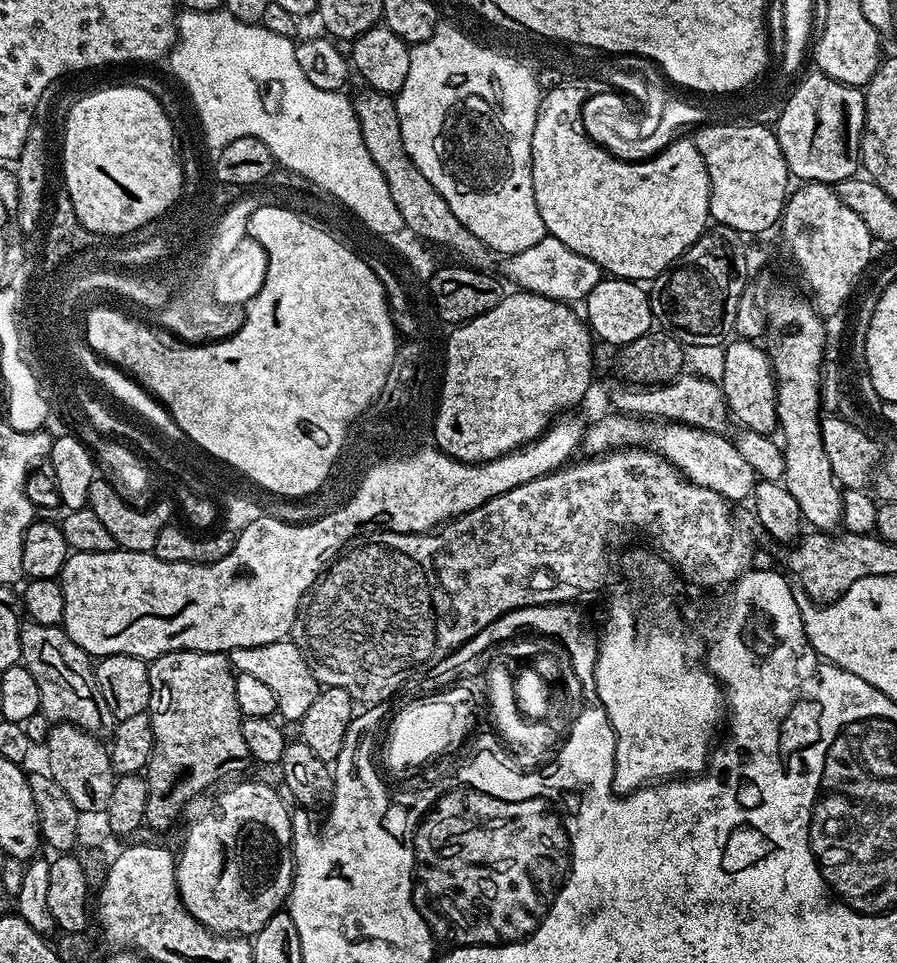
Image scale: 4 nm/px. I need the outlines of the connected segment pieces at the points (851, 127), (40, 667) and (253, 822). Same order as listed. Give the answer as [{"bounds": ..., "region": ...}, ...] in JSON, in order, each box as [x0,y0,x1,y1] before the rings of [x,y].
[{"bounds":[774,70,864,186],"region":[[[812,70],[812,73],[793,90],[792,97],[783,101],[774,131],[778,138],[778,146],[786,158],[788,171],[795,179],[797,176],[797,181],[835,186],[838,182],[857,175],[862,168],[860,139],[864,133],[863,91],[825,76],[819,70]]]},{"bounds":[20,622,114,738],"region":[[[28,622],[21,627],[20,637],[20,658],[38,684],[42,716],[45,716],[48,722],[73,724],[97,738],[103,737],[103,732],[104,735],[111,733],[114,717],[96,685],[93,657],[83,652],[60,626],[42,626]]]},{"bounds":[176,780,293,937],"region":[[[248,780],[222,793],[216,809],[189,826],[184,836],[184,849],[176,856],[176,885],[180,891],[180,901],[188,913],[199,924],[205,924],[210,931],[219,935],[255,937],[256,932],[270,922],[272,915],[285,907],[288,893],[292,890],[293,831],[288,808],[270,785]]]}]

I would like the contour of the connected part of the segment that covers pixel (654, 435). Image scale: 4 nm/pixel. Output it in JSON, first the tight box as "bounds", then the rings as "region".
{"bounds":[582,414,758,503],"region":[[[627,414],[604,416],[597,424],[587,425],[582,441],[583,451],[588,454],[603,454],[617,448],[647,446],[671,462],[690,482],[714,490],[731,503],[747,501],[758,483],[752,466],[743,459],[733,439],[721,432],[695,428],[689,424],[653,422],[648,418]]]}

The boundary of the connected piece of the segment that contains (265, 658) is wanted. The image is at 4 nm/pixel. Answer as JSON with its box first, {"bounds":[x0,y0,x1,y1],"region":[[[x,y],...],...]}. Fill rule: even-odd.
{"bounds":[230,639,322,722],"region":[[[291,639],[270,642],[266,646],[250,646],[249,648],[236,648],[230,653],[233,669],[237,673],[245,672],[258,678],[274,693],[276,699],[276,711],[282,717],[299,722],[310,710],[310,704],[314,702],[316,695],[322,690],[312,676],[312,668],[300,652],[297,644]]]}

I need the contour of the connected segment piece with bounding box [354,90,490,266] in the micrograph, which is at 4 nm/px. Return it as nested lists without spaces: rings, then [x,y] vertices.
[[[364,90],[360,97],[355,97],[356,117],[362,130],[362,140],[366,142],[366,150],[370,150],[370,158],[378,170],[382,170],[382,178],[390,186],[390,198],[394,198],[394,206],[398,206],[398,214],[402,214],[404,228],[413,237],[421,236],[440,248],[449,248],[456,256],[461,256],[463,263],[468,266],[484,266],[490,257],[490,249],[482,243],[472,231],[458,218],[454,218],[454,210],[434,190],[430,178],[414,166],[414,162],[406,154],[406,146],[402,142],[402,126],[398,122],[398,110],[395,99],[387,92]]]

